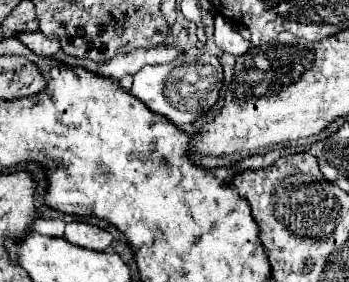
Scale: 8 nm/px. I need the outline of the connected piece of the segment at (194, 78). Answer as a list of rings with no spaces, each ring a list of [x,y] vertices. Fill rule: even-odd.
[[[212,53],[180,55],[178,61],[166,65],[146,65],[134,75],[134,85],[130,93],[138,97],[150,111],[168,117],[174,125],[194,125],[198,119],[206,117],[216,105],[220,89],[224,83],[224,71],[220,59]]]

